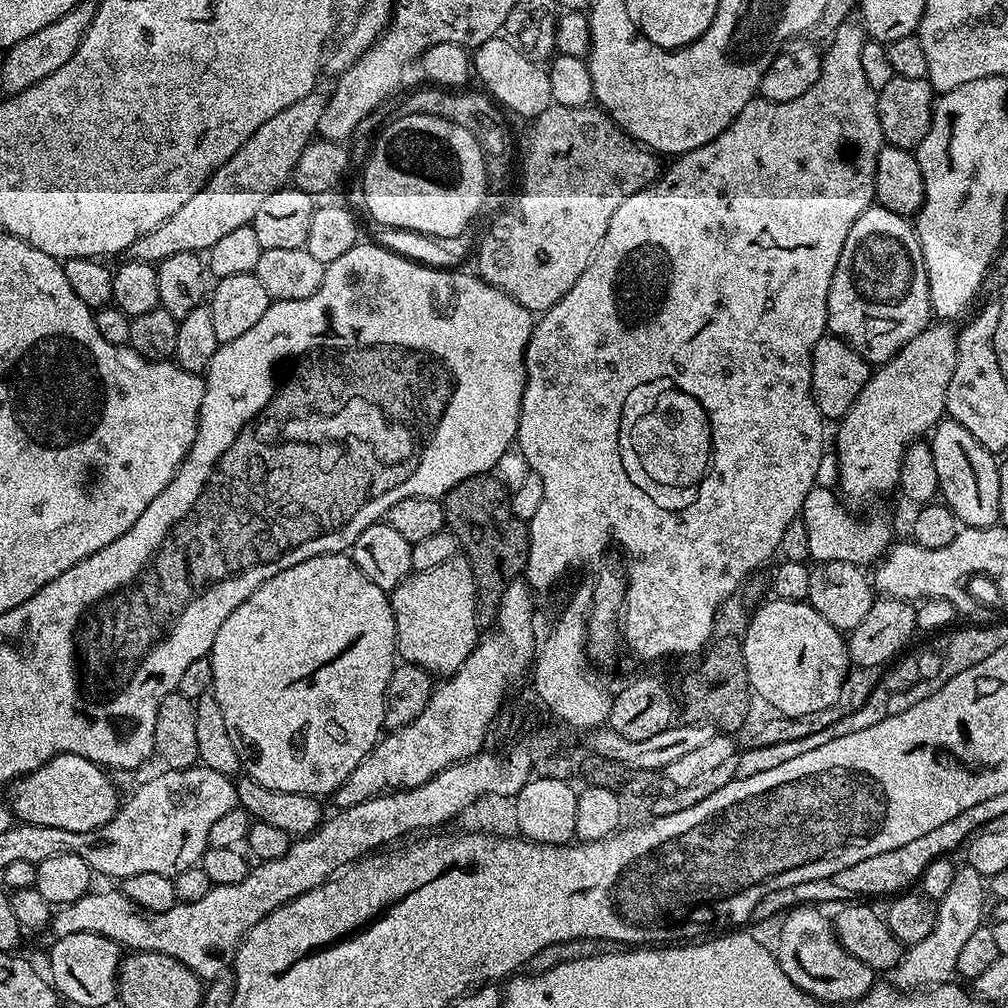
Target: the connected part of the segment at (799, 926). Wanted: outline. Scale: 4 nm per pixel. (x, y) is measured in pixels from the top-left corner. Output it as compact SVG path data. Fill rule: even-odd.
M816 906L793 907L791 911L783 917L784 921L780 924L780 941L774 944L774 955L779 960L786 978L794 982L806 994L815 997L816 1000L823 1000L825 1005L844 1004L851 1005L852 1001L860 1000L872 989L873 984L877 983L877 973L866 962L854 958L843 946L840 945L834 931L834 924L820 913L821 909Z

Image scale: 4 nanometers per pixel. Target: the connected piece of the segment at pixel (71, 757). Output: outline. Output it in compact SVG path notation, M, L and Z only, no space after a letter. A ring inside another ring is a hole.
M58 754L50 758L38 770L12 781L7 789L7 803L17 821L38 826L58 826L58 830L93 832L110 818L120 807L121 797L116 797L116 788L101 765L90 762L78 754Z

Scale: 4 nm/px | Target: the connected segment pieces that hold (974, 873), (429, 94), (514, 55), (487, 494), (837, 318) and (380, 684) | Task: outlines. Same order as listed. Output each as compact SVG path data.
M967 866L956 868L949 892L936 904L934 930L930 930L930 934L926 934L926 938L922 938L922 942L907 945L906 951L901 955L894 971L891 973L891 976L893 975L890 976L891 983L897 989L923 990L938 984L949 983L956 976L958 954L962 951L962 945L969 940L970 934L974 934L974 930L978 930L982 926L983 920L980 919L984 916L984 890L986 894L986 880L985 877L978 874L978 870Z
M440 86L427 87L421 92L414 93L413 96L406 97L400 104L399 115L437 116L470 130L470 134L474 134L474 138L479 142L480 148L484 152L484 161L489 177L493 181L502 179L512 168L512 136L508 133L503 118L500 117L501 109L483 91L480 91L481 93L464 92L468 90L445 90Z
M506 38L487 40L475 49L474 72L477 77L480 75L487 95L497 105L503 106L505 109L508 107L510 111L517 112L520 116L538 117L542 114L542 110L546 110L553 104L547 71Z
M492 474L458 482L442 497L442 503L447 531L456 536L459 551L467 556L476 579L476 619L481 625L491 625L506 586L528 567L528 524L510 510L509 489Z
M879 206L867 208L858 214L858 222L850 226L850 234L846 234L846 246L842 246L842 254L838 254L838 266L834 270L828 295L827 331L858 350L858 354L862 354L869 365L879 366L894 358L894 354L898 354L898 350L902 350L910 338L928 327L932 319L930 282L913 221Z
M328 552L324 556L306 558L306 562L298 562L298 566L290 566L290 570L282 570L274 574L266 582L222 622L218 634L214 634L214 646L210 653L214 678L212 679L211 695L215 696L218 706L222 706L222 718L226 718L226 730L230 730L230 738L234 742L234 750L238 750L243 771L251 779L270 790L283 792L297 792L317 798L335 793L346 778L370 754L372 749L380 743L384 727L384 703L388 697L388 683L390 674L398 663L396 650L396 623L392 613L392 601L389 593L384 592L366 574L362 574L360 567L354 563L351 555L339 552Z

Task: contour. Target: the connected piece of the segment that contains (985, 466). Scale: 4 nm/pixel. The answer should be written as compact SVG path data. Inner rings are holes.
M951 418L936 425L930 436L934 466L938 470L939 495L957 521L966 528L991 528L1000 518L1000 464L997 457Z

